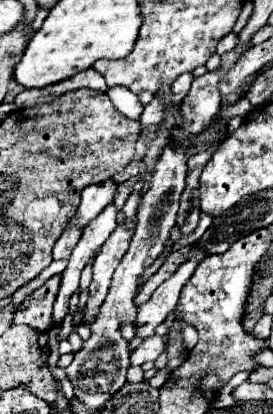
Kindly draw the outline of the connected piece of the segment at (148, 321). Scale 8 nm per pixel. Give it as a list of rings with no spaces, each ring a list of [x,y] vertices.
[[[193,254],[193,260],[189,258],[189,262],[183,262],[183,266],[179,266],[179,270],[153,292],[151,300],[139,306],[139,314],[135,320],[137,330],[135,330],[135,338],[129,342],[129,350],[135,350],[145,338],[153,336],[155,328],[167,318],[169,312],[175,310],[179,302],[179,294],[183,286],[189,282],[191,274],[195,272],[199,260],[203,260],[201,254]]]

